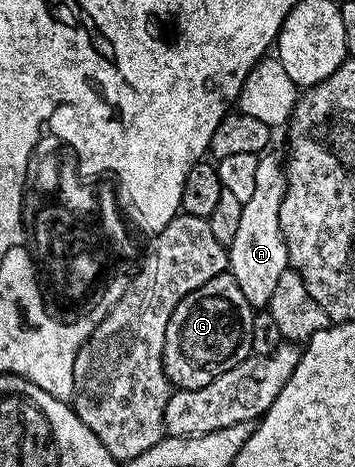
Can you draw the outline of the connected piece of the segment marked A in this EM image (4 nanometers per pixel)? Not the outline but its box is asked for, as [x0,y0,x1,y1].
[227,152,289,308]

